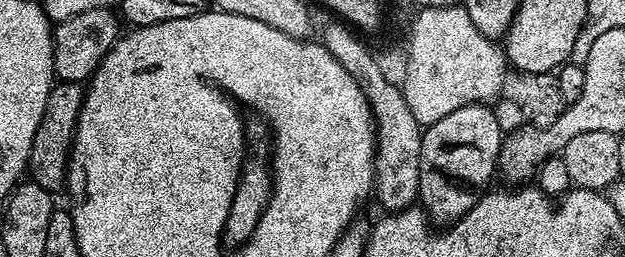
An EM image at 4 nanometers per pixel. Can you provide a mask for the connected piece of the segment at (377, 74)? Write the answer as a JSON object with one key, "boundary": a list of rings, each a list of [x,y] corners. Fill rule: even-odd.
{"boundary":[[[336,24],[340,26],[328,26],[324,30],[323,45],[327,46],[329,52],[350,72],[352,77],[360,83],[360,89],[364,91],[368,106],[372,109],[374,119],[374,129],[376,131],[376,172],[374,175],[374,198],[380,201],[381,211],[395,212],[398,210],[407,210],[420,197],[420,157],[422,156],[422,125],[416,119],[416,114],[412,111],[412,106],[407,97],[400,90],[399,85],[394,83],[382,67],[376,63],[376,58],[355,38],[347,25]]]}

